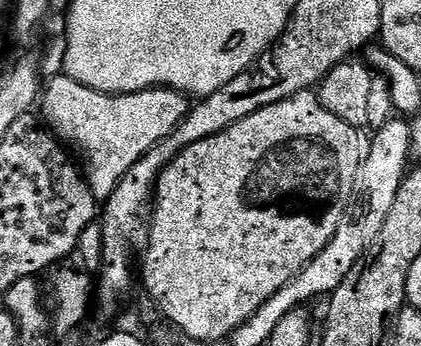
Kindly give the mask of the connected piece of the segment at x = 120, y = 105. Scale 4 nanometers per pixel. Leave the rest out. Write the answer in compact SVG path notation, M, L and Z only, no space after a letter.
M70 74L55 76L48 84L46 81L41 92L41 108L42 104L41 116L46 127L60 141L66 142L72 149L75 147L79 151L78 159L85 169L87 184L91 187L91 193L94 194L96 201L99 202L106 202L109 199L113 190L117 190L121 178L125 178L125 174L129 174L131 167L146 152L153 150L153 146L161 143L186 118L189 111L188 97L171 88L150 88L144 92L112 94L98 92L89 86L78 84Z

